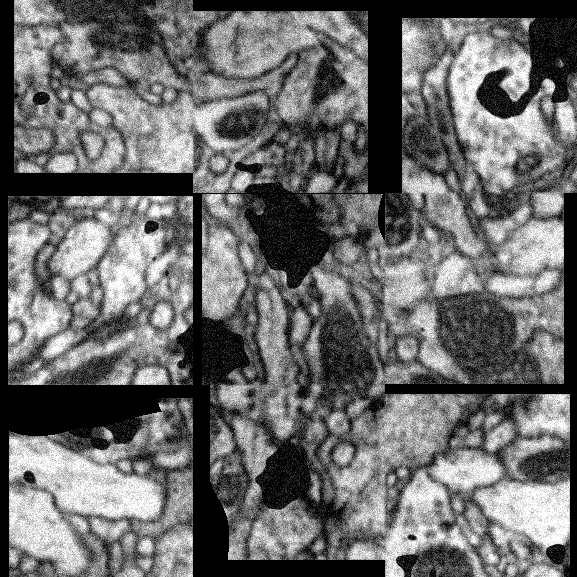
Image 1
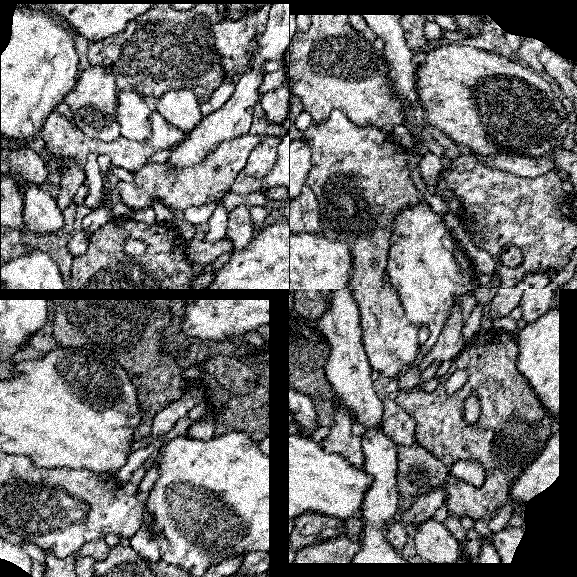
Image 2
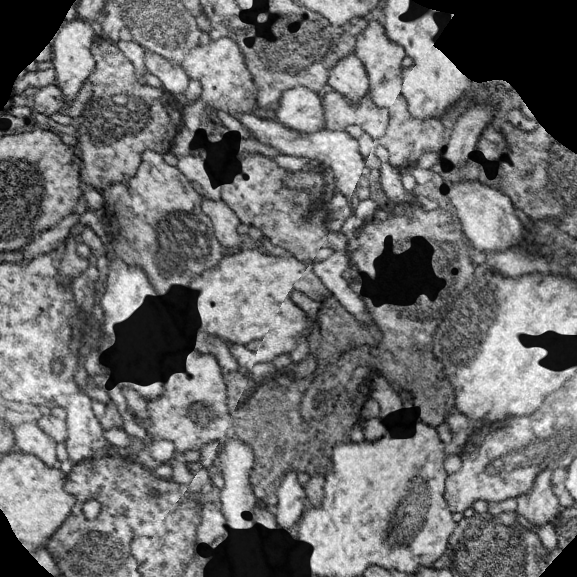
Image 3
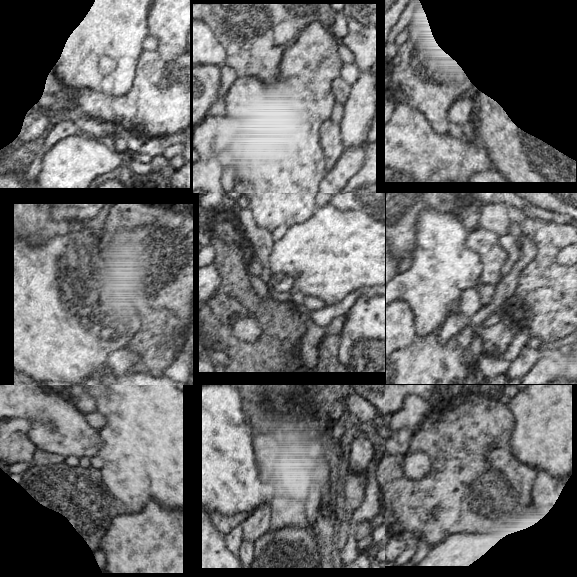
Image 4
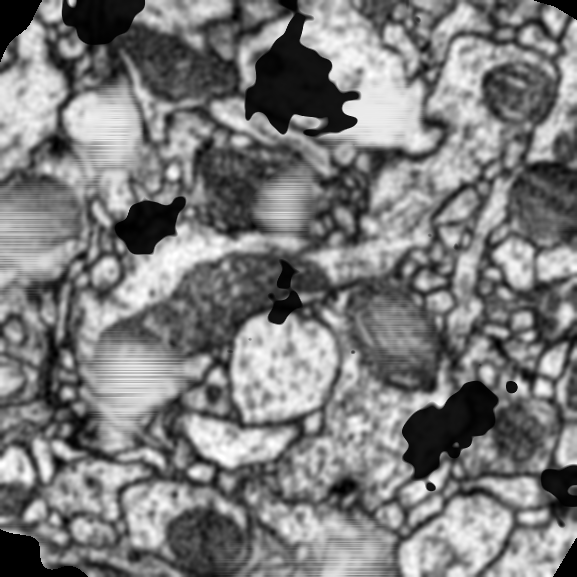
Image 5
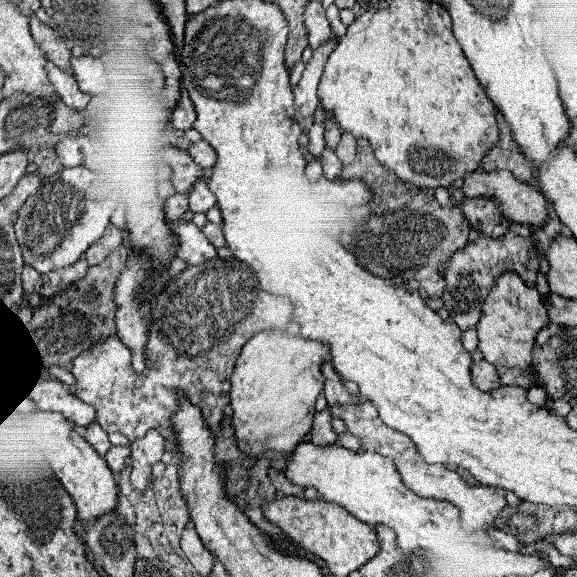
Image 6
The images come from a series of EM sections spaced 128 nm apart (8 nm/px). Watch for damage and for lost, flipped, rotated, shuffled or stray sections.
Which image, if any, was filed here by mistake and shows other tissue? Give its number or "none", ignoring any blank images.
1

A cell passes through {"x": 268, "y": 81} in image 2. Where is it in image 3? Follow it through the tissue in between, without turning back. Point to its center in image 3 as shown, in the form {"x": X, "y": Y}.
{"x": 232, "y": 123}

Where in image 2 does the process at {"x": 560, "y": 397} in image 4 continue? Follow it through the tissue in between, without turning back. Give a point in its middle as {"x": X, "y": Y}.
{"x": 553, "y": 354}

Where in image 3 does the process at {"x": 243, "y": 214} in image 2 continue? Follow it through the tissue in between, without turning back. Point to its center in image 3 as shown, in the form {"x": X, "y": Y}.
{"x": 312, "y": 307}

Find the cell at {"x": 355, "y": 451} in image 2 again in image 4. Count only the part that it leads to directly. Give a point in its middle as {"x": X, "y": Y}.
{"x": 282, "y": 511}

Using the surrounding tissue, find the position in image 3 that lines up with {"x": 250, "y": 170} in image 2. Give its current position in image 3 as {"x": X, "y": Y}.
{"x": 261, "y": 191}

